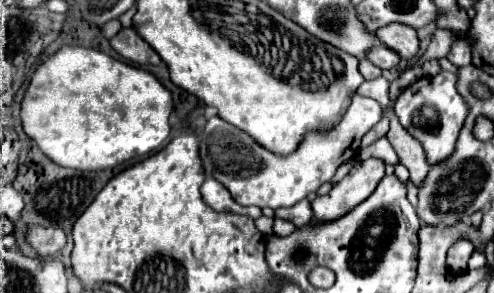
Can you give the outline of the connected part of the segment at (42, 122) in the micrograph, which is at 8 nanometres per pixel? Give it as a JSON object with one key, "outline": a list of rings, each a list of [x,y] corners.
{"outline":[[[62,46],[44,60],[32,74],[20,102],[20,122],[26,136],[56,164],[76,170],[106,170],[126,160],[158,152],[170,134],[168,116],[172,112],[170,92],[142,68],[128,66],[104,52]]]}

